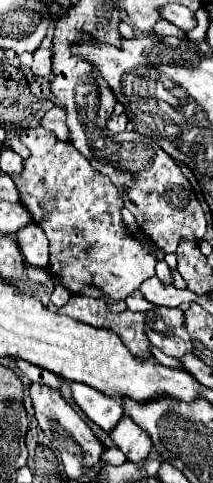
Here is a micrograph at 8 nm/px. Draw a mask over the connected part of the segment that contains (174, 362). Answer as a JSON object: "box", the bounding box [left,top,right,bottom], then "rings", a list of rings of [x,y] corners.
{"box":[150,346,183,368],"rings":[[[152,346],[150,351],[160,364],[167,367],[183,368],[179,359],[165,355],[157,347]]]}

